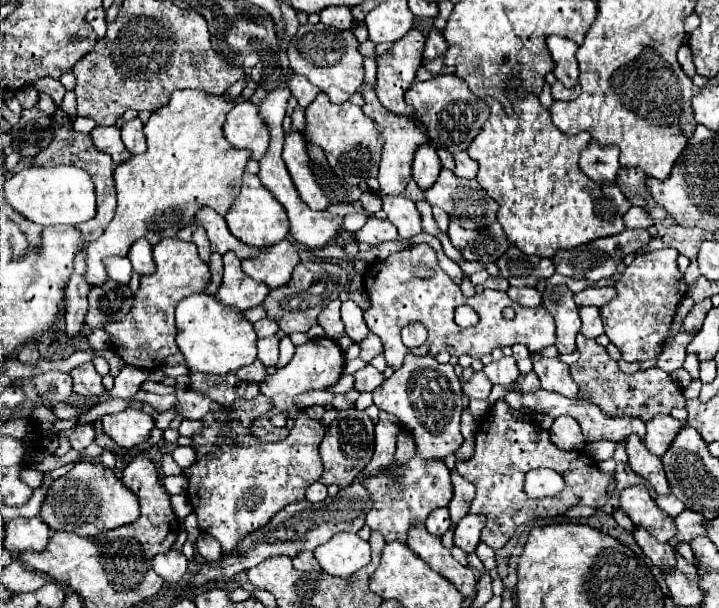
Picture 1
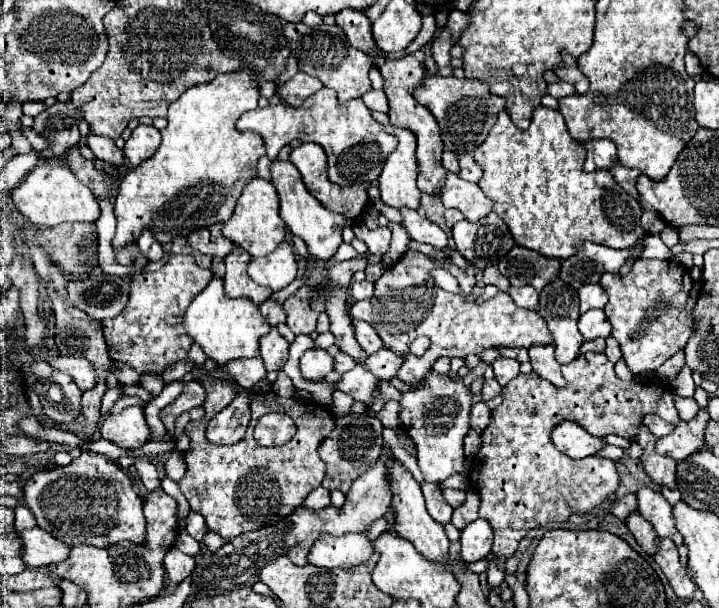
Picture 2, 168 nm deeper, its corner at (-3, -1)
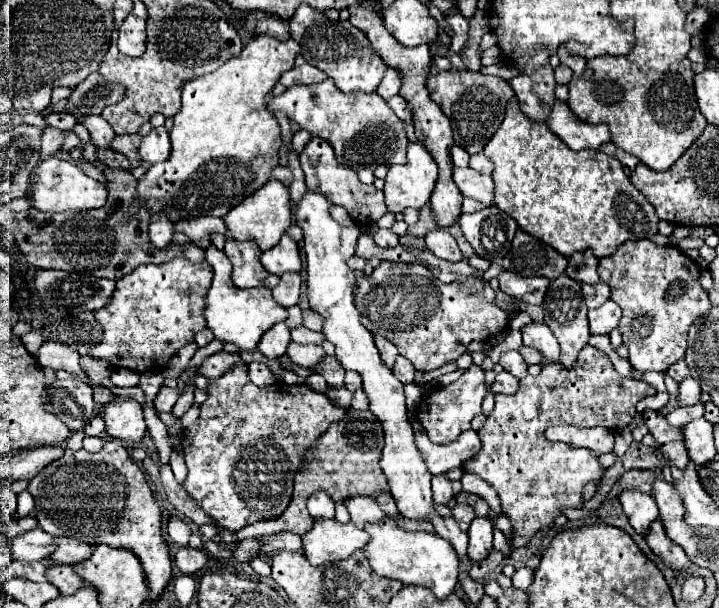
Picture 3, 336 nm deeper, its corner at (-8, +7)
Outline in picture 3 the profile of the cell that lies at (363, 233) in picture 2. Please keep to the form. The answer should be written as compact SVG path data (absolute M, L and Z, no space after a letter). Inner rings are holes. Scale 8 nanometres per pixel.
M380 228L378 232L374 232L374 242L380 248L390 248L390 246L398 246L398 236L388 228Z

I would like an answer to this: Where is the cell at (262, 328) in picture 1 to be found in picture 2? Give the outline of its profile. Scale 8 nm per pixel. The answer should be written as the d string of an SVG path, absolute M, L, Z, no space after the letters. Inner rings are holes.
M269 298L269 300L265 300L265 302L261 304L261 312L263 312L263 316L269 320L271 326L277 326L279 322L285 322L285 318L287 318L283 306L281 306L279 302L275 302L273 298Z

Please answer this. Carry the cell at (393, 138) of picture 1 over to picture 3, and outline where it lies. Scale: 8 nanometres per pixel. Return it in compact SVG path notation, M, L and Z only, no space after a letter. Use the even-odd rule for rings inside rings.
M416 140L408 144L408 162L402 166L390 166L384 196L388 212L402 212L406 206L422 208L434 190L438 168L434 158Z

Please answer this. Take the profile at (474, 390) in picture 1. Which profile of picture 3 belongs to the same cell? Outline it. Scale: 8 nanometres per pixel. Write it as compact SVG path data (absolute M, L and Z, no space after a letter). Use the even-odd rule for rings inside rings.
M500 372L496 374L496 380L492 384L492 392L504 392L504 394L512 394L518 390L518 378L514 378L508 372Z

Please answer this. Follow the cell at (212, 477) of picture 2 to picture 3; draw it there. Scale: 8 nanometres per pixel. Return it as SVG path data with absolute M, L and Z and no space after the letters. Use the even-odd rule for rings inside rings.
M244 362L236 364L220 378L208 380L206 392L208 400L200 406L200 418L182 434L182 452L188 466L188 476L182 484L184 490L212 520L216 520L218 526L226 530L240 530L258 520L272 520L280 516L290 504L292 482L298 468L304 464L302 458L328 430L328 426L346 414L346 410L334 406L326 394L314 392L304 384L288 386L284 382L276 382L268 388L260 388L248 378ZM278 420L284 420L286 426L276 428ZM274 432L296 432L296 436Z

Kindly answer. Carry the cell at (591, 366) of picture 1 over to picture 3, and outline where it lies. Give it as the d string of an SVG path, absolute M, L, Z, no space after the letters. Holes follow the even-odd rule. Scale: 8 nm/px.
M586 344L576 364L566 370L556 364L544 364L538 376L524 376L520 380L518 392L512 396L496 394L496 406L484 426L478 430L482 440L482 450L464 464L464 472L472 472L486 480L500 496L502 514L512 522L510 544L512 548L526 546L528 540L544 526L550 526L562 510L582 508L582 490L586 484L600 484L604 468L600 466L600 456L588 450L576 450L568 444L550 444L544 436L548 426L562 422L576 426L604 426L614 432L626 428L636 414L636 402L646 396L654 396L656 390L640 380L620 378L614 370L606 352ZM548 452L560 452L564 456L564 468L572 470L572 476L556 476L556 466L548 464ZM552 474L552 476L550 476ZM540 476L550 476L550 480L564 480L564 484L576 484L568 490L550 490L550 480L540 480ZM548 484L548 490L546 490Z

